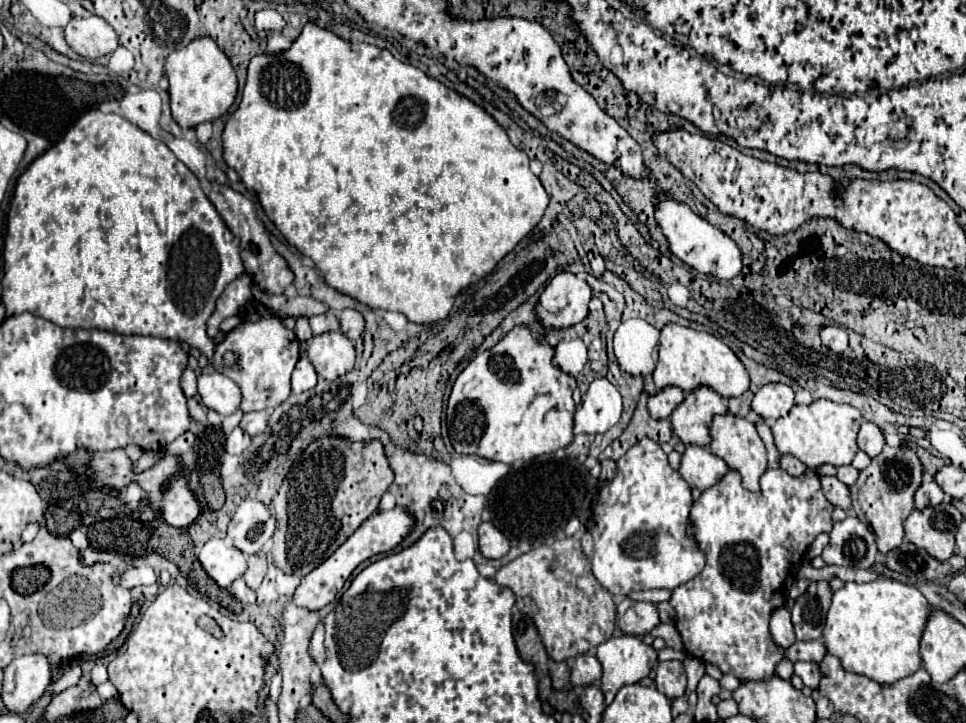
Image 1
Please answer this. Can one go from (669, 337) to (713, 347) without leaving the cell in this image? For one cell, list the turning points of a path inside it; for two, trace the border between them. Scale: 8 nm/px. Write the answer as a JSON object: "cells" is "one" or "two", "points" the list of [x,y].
{"cells":"one","points":[[695,348]]}

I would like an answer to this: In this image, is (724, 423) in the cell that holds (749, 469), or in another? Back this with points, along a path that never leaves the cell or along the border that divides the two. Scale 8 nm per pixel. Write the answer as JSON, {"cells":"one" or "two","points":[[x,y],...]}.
{"cells":"one","points":[[735,446]]}

